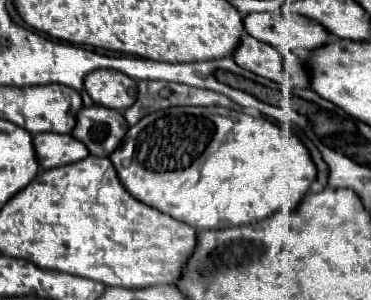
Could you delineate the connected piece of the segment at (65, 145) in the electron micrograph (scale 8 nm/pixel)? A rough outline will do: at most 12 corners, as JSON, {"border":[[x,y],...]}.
{"border":[[38,133],[42,169],[88,157],[84,143],[58,133]]}

